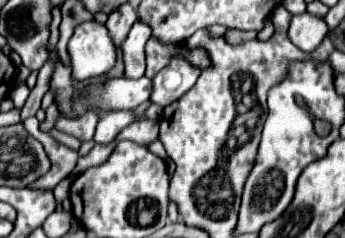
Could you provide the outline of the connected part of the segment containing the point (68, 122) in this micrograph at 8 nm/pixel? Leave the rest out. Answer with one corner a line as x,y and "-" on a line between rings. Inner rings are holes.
86,113
86,117
78,117
78,119
66,119
60,117
56,121
56,129
64,131
80,141
90,141
94,137
94,129
98,123
98,115
96,113

